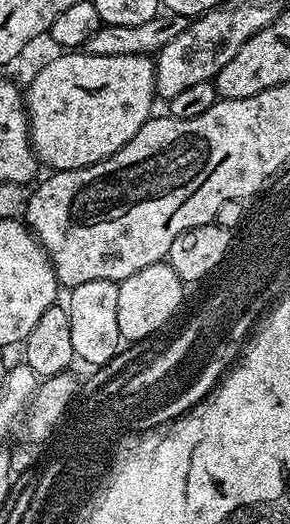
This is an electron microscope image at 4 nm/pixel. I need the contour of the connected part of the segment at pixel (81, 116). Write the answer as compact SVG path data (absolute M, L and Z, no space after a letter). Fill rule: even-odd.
M58 53L34 75L24 91L26 116L30 118L30 143L43 168L55 171L84 169L96 165L116 153L151 118L156 104L154 59L148 55L96 57L85 53Z

